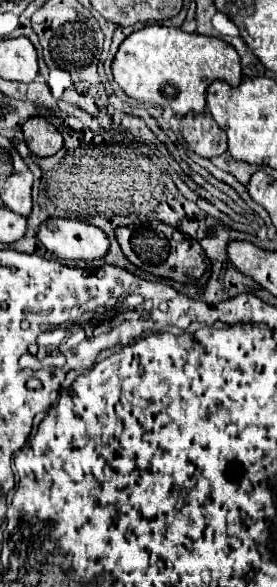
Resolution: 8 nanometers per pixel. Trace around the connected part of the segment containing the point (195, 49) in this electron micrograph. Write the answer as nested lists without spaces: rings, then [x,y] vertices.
[[[150,24],[132,32],[116,52],[112,72],[114,80],[130,98],[152,102],[162,108],[170,106],[178,116],[202,112],[206,108],[206,88],[214,80],[224,80],[230,86],[238,86],[242,80],[240,56],[228,42],[160,24]]]

